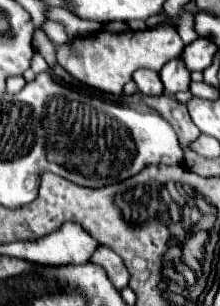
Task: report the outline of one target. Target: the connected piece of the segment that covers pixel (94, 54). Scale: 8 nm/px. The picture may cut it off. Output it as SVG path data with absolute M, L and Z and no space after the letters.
M157 26L141 32L127 32L123 38L111 38L111 34L95 34L95 38L75 38L79 42L81 54L67 54L67 44L57 48L57 62L79 82L93 86L97 90L109 92L109 94L121 94L123 86L131 80L133 72L139 68L149 68L159 72L165 62L179 56L179 50L183 50L183 40L179 38L175 28L169 26Z

